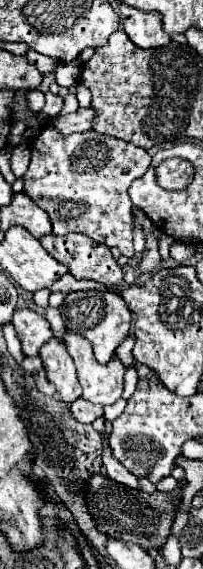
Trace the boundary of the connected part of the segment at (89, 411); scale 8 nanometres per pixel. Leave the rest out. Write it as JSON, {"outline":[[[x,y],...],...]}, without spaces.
{"outline":[[[76,399],[76,401],[72,403],[70,411],[72,411],[72,415],[74,415],[80,423],[92,423],[94,419],[98,419],[98,417],[104,415],[102,407],[94,405],[94,403],[86,401],[86,399]]]}

